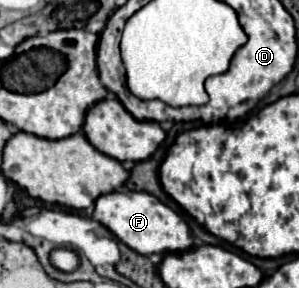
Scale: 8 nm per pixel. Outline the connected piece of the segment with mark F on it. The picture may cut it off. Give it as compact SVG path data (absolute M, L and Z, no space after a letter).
M116 191L98 197L94 205L94 219L140 255L168 255L190 251L190 247L194 247L194 237L188 223L168 205L144 191Z

